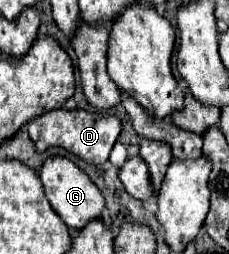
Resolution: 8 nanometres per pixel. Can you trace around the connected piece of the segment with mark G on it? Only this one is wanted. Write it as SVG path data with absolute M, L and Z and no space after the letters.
M63 155L47 157L43 167L39 169L39 179L43 183L43 189L45 189L49 203L61 215L61 219L71 227L71 231L79 231L91 219L101 219L101 215L103 215L101 211L105 209L105 201L101 197L101 191L87 177L87 173L81 171L71 159L63 157Z

